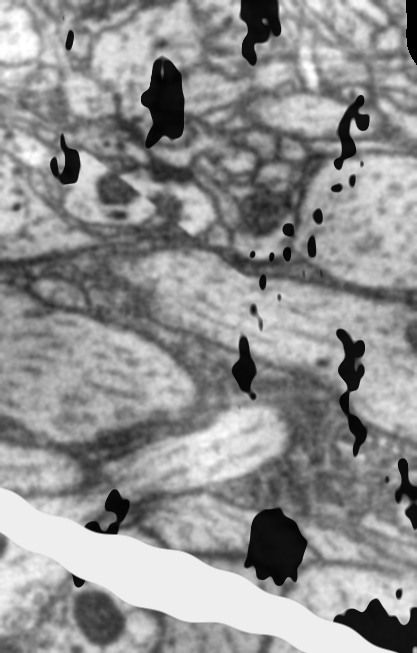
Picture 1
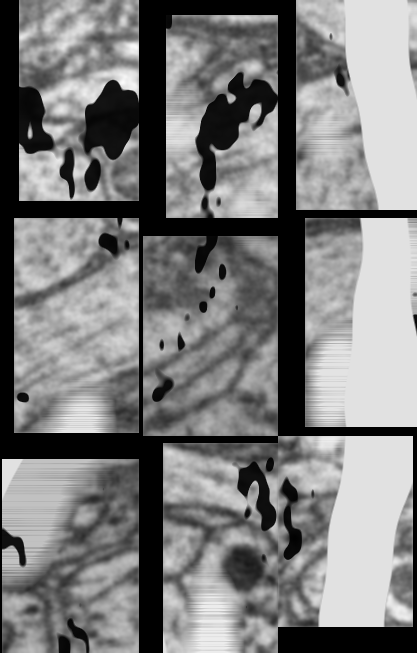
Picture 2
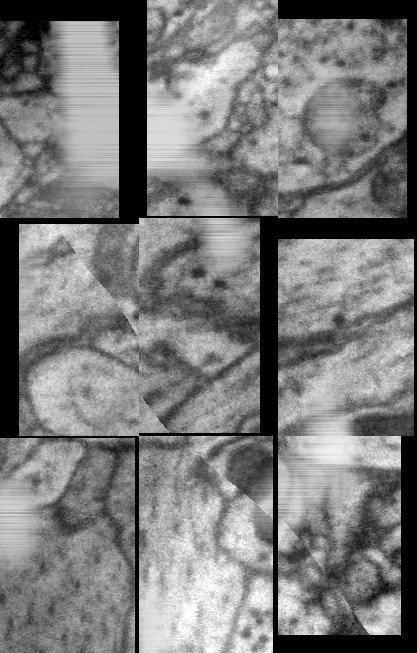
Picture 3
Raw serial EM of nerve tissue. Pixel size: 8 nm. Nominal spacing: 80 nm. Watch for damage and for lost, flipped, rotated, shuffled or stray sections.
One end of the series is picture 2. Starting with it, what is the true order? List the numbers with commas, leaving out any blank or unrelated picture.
2, 1, 3

